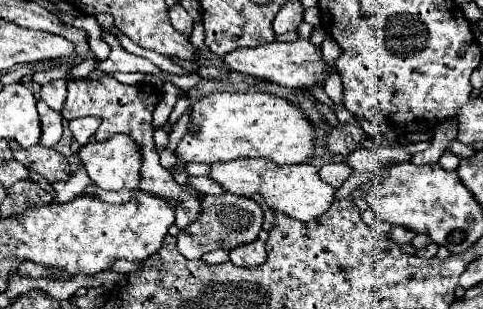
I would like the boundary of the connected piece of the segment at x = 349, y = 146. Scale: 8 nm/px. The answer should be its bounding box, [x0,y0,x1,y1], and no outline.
[328,124,364,154]

